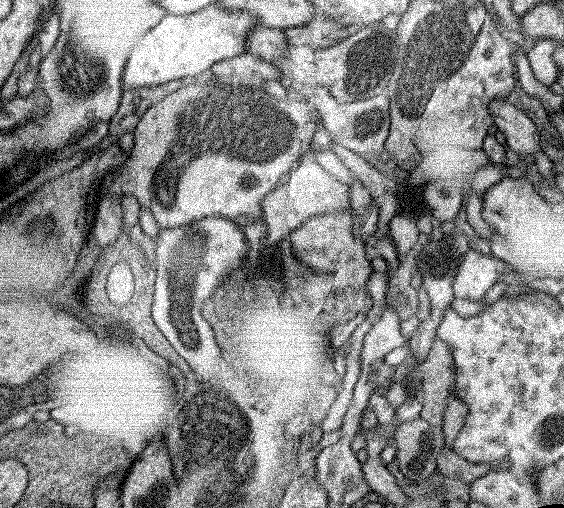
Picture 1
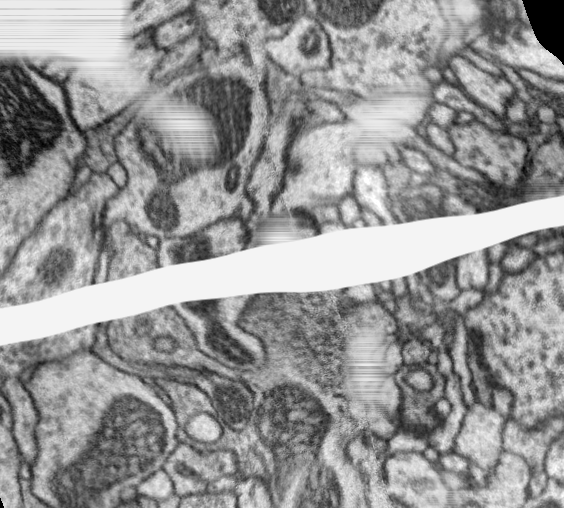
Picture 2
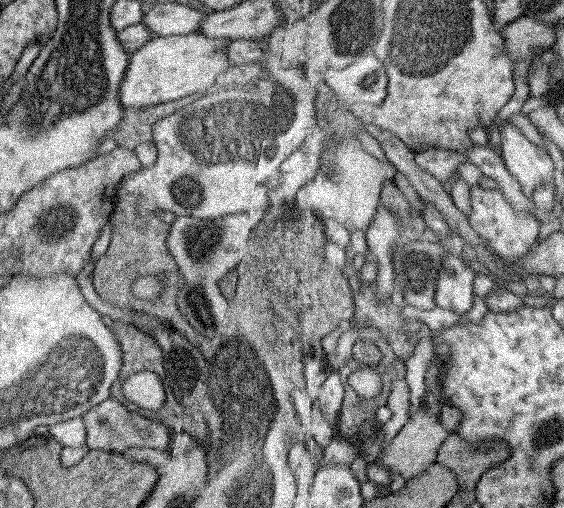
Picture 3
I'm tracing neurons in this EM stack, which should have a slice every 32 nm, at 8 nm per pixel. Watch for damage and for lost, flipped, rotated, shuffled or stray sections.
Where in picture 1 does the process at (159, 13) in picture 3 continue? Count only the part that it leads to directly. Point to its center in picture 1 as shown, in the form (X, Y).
(180, 0)

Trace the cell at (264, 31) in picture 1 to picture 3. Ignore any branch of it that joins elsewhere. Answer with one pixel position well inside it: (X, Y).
(237, 52)

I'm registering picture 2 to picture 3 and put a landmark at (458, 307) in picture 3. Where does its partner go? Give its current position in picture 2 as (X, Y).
(477, 283)

